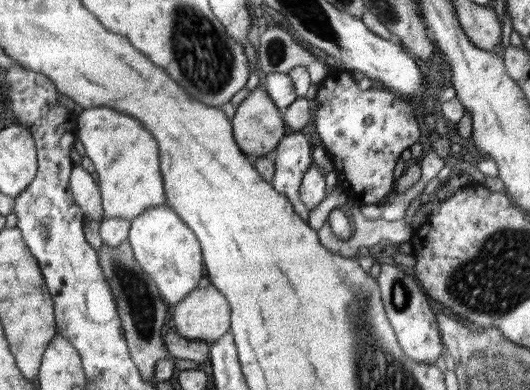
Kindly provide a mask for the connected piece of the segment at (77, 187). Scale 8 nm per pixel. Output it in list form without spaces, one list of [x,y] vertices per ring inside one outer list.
[[[76,162],[71,169],[69,184],[75,205],[83,212],[85,218],[101,222],[104,219],[104,211],[95,175],[89,173]]]

